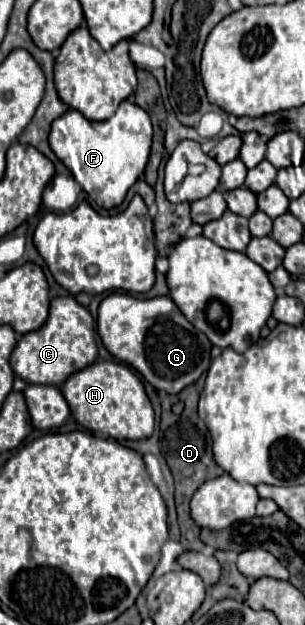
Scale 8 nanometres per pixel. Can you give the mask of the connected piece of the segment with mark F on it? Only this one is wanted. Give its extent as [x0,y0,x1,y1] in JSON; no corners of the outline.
[49,100,153,208]

